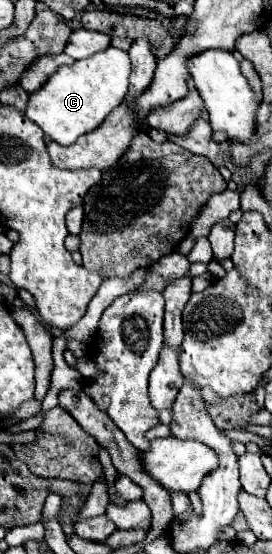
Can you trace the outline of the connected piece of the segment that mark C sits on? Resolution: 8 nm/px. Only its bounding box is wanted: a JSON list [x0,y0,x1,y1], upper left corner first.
[26,46,130,146]

